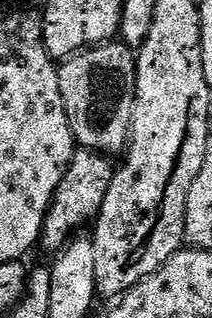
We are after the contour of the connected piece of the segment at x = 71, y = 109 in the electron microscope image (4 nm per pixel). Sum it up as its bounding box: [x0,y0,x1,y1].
[57,42,137,158]

